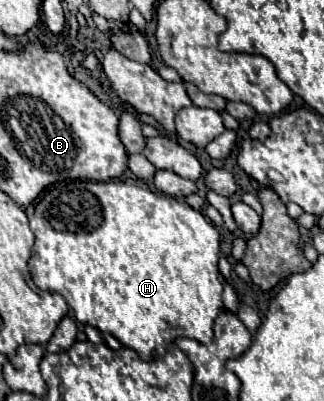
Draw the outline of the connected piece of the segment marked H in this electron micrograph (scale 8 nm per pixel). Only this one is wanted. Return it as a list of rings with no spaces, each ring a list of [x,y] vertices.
[[[64,181],[64,183],[50,187],[42,195],[42,199],[36,205],[34,217],[30,221],[30,229],[36,235],[36,243],[32,247],[32,257],[30,257],[30,269],[32,269],[34,283],[44,291],[62,295],[82,325],[98,327],[102,333],[114,335],[124,347],[134,349],[138,353],[138,357],[142,357],[144,361],[160,359],[164,355],[164,347],[178,337],[190,337],[204,345],[208,345],[214,339],[212,323],[214,323],[216,315],[222,311],[222,285],[218,281],[218,253],[220,253],[218,231],[214,229],[214,225],[208,219],[204,219],[202,213],[194,211],[186,201],[178,201],[178,199],[162,195],[162,193],[152,193],[148,189],[128,185],[124,181],[108,181],[108,183]]]

